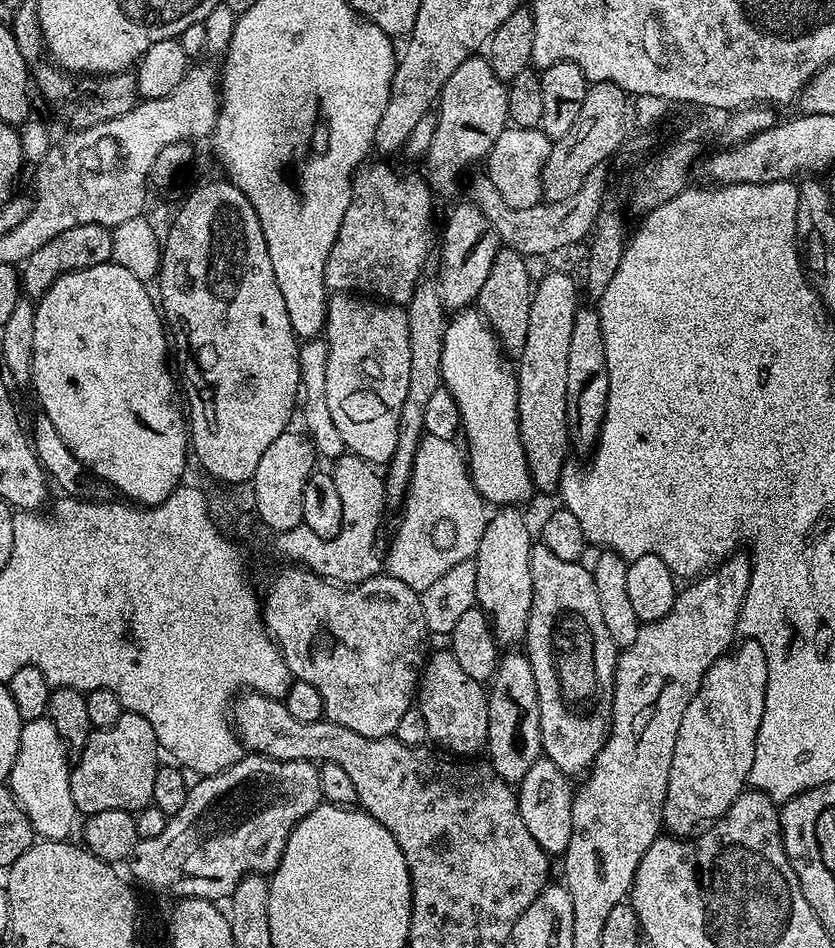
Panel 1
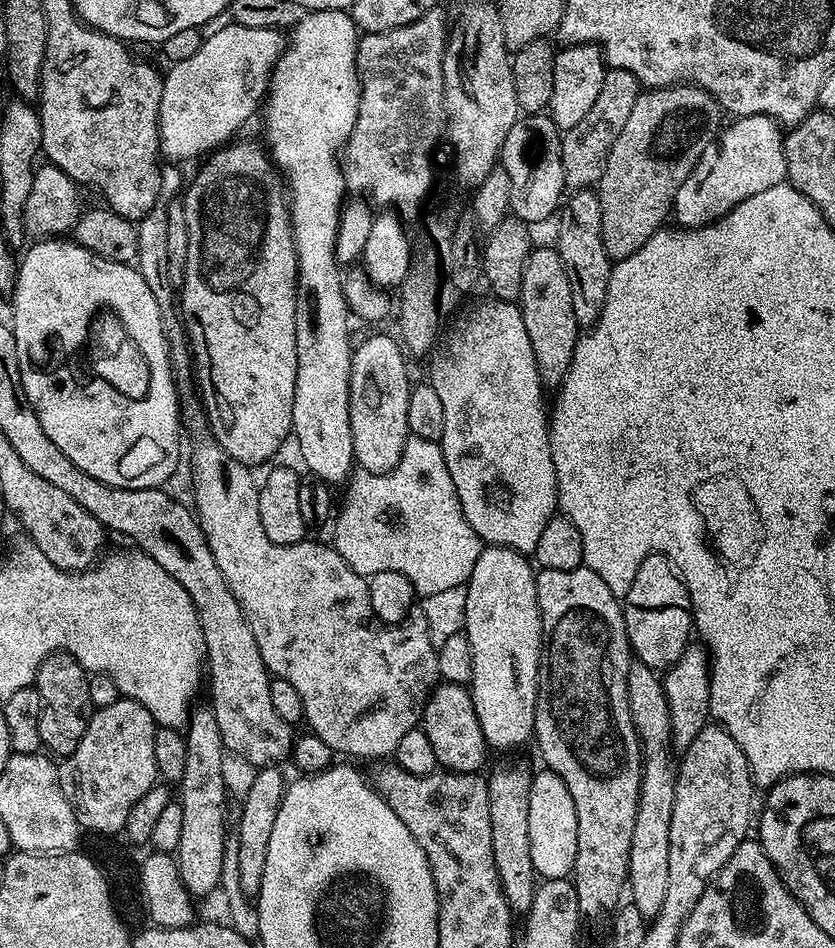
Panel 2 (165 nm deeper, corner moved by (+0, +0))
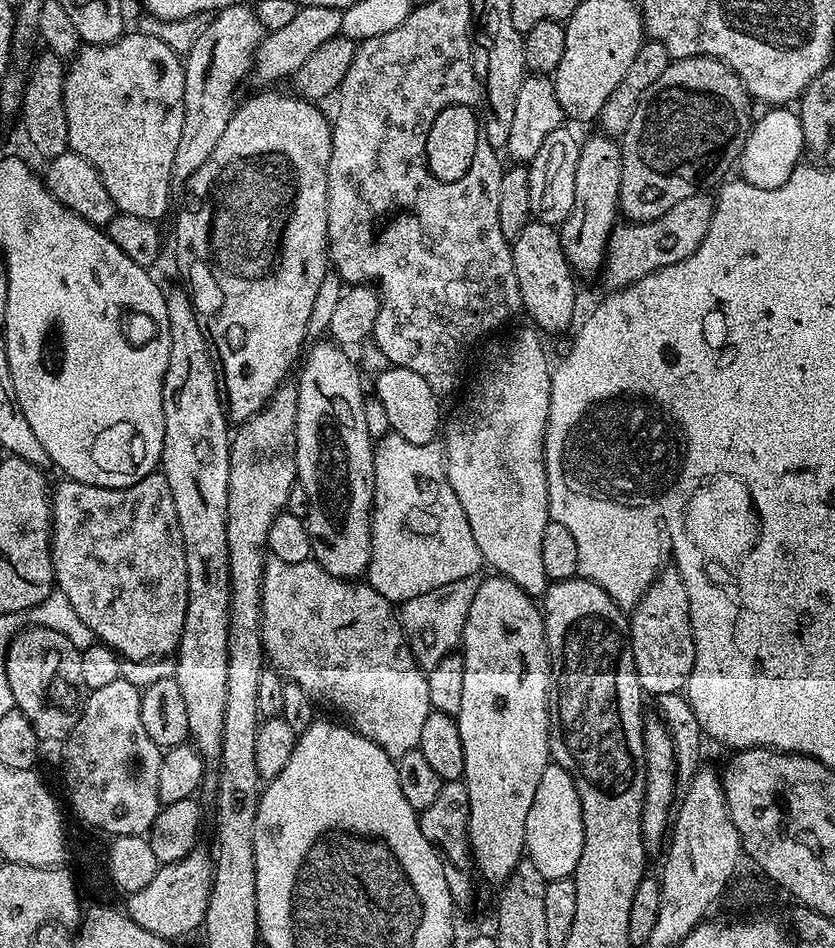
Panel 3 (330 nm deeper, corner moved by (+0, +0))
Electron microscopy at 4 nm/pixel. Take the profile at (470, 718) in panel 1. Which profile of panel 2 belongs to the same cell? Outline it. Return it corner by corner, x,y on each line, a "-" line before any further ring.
437,683
432,695
424,703
422,727
426,738
430,738
430,747
433,748
434,758
441,769
449,772
481,771
480,767
490,755
490,749
482,734
482,726
478,726
478,714
474,714
472,693
465,685

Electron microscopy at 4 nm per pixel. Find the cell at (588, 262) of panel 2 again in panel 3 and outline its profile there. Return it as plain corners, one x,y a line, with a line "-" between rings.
595,134
587,141
581,143
578,154
578,170
574,170
574,210
559,225
558,231
562,250
568,259
568,265
572,267
577,277
592,276
601,271
604,262
608,258
608,240
612,237
613,228
617,227
618,213
620,212
620,179
622,178
622,154
619,143
613,137
603,134

